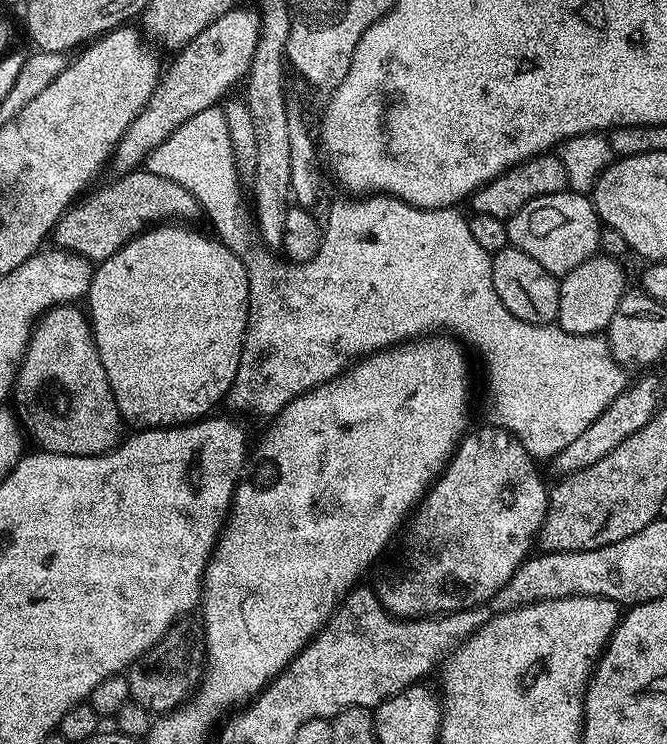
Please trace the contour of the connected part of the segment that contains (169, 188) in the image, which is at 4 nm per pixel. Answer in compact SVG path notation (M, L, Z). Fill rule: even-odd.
M128 170L120 175L124 176L102 185L97 192L89 191L61 216L50 233L51 243L57 249L84 256L89 262L99 262L122 250L126 242L149 226L197 215L196 200L190 190L182 190L178 182L170 182L170 178L161 178L159 174L150 174L146 170Z

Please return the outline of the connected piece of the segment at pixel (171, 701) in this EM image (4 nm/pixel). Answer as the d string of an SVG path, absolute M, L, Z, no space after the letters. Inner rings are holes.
M169 631L160 641L159 651L164 651L161 656L149 655L143 662L133 664L126 673L132 700L151 714L168 714L179 709L200 688L206 672L205 641L192 632L176 631Z

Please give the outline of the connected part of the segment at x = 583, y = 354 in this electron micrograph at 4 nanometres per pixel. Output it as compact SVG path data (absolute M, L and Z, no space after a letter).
M368 194L365 200L350 200L340 198L340 240L328 240L328 252L324 252L324 264L320 264L320 272L294 272L290 266L282 266L275 260L273 253L265 248L263 243L254 242L250 234L235 232L231 226L222 226L219 239L223 240L232 252L246 266L248 275L248 325L244 335L242 346L242 358L238 366L238 374L232 383L230 400L233 400L240 408L253 408L262 416L275 417L290 401L301 396L309 388L317 388L320 384L327 384L335 379L349 366L357 363L361 358L371 357L373 354L392 350L405 342L415 341L425 334L440 334L445 328L449 337L457 341L469 344L476 348L476 352L482 359L488 360L488 380L496 391L496 420L495 423L505 432L511 433L520 441L526 451L533 458L549 456L555 458L560 452L564 452L572 445L584 430L590 427L594 418L618 398L618 394L624 391L625 371L612 357L612 351L608 348L608 341L603 335L575 336L566 330L562 330L556 324L531 324L522 322L522 318L514 318L506 306L502 306L502 298L498 298L498 290L494 288L494 274L492 273L492 256L478 242L474 242L474 234L470 234L470 226L466 216L451 208L415 208L407 204L405 200L399 200L397 196L389 194Z

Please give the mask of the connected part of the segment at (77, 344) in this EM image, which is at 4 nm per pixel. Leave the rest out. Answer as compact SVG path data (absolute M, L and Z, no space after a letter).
M61 304L49 308L35 321L32 334L28 337L28 349L24 351L24 361L16 372L15 411L22 421L23 431L30 440L32 435L37 449L67 456L100 456L120 443L122 421L110 390L110 378L106 378L106 366L102 366L96 339L92 337L89 317L81 312L72 304Z

